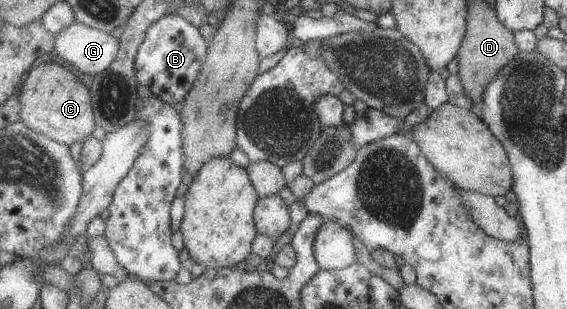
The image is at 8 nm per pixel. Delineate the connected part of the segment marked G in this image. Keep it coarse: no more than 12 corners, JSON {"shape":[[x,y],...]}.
{"shape":[[85,23],[55,37],[54,54],[93,77],[120,39]]}

